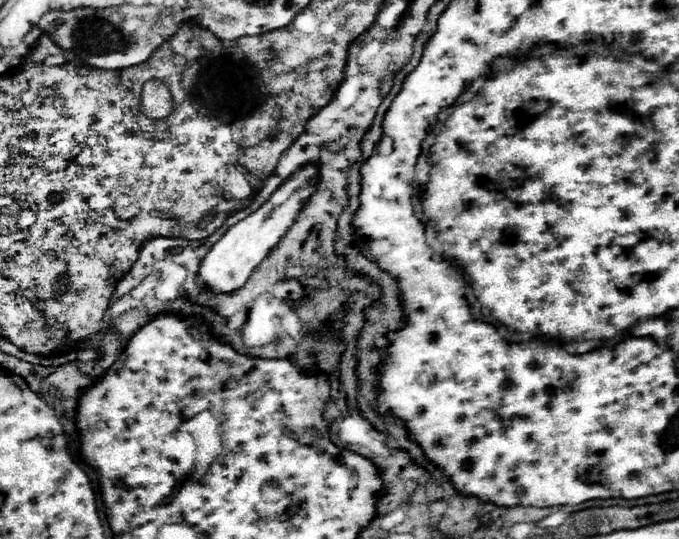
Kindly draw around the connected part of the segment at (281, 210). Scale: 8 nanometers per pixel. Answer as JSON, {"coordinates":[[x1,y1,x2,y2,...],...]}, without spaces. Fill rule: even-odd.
{"coordinates":[[314,165,302,167,300,171,296,171,296,175,292,175,292,179,288,179,288,183,282,183,272,193,272,199,268,199,268,203,264,203,260,211,254,211,252,215,248,215,248,219,230,227,224,233,224,237,218,243,214,243,206,253,206,257,200,261,200,267,198,267,200,283,212,293,232,293,240,289,248,281,256,265,270,253,270,249,280,241,280,237,294,223,296,215,304,205,304,199,308,199,308,195,316,191,316,181,318,181,316,167]]}

